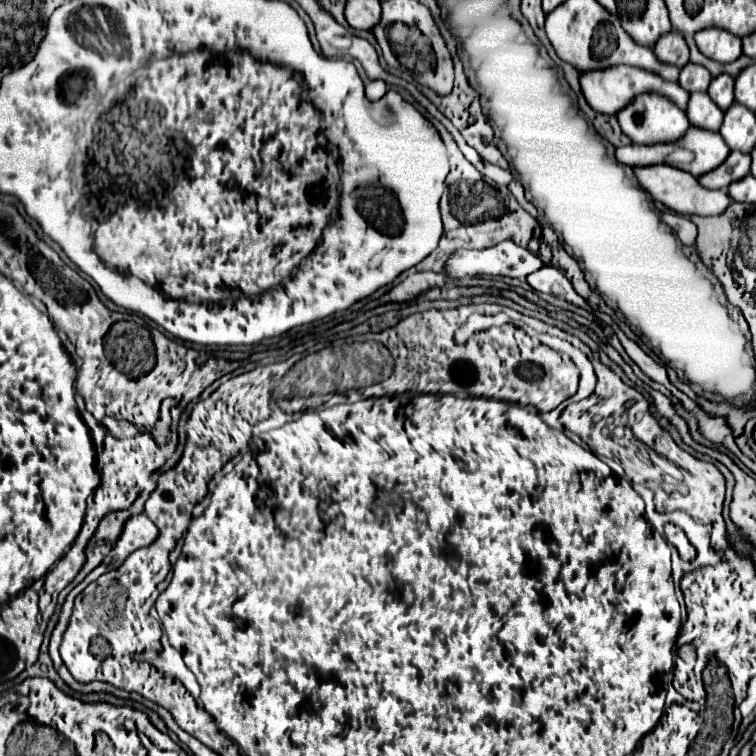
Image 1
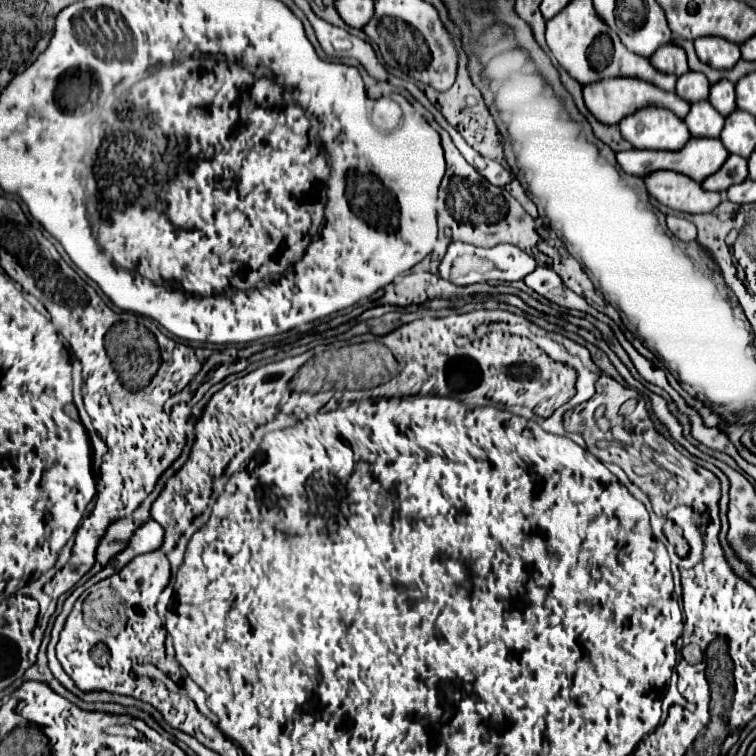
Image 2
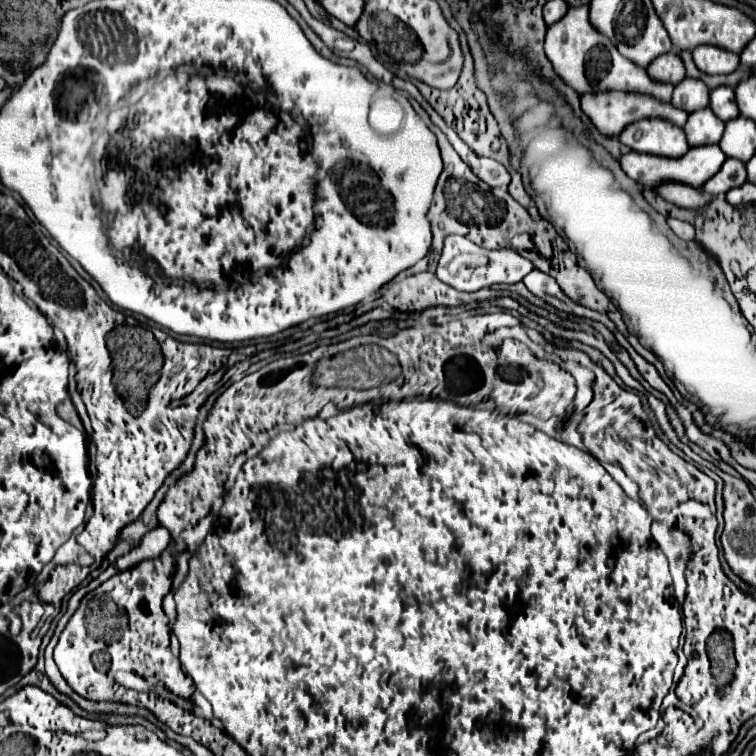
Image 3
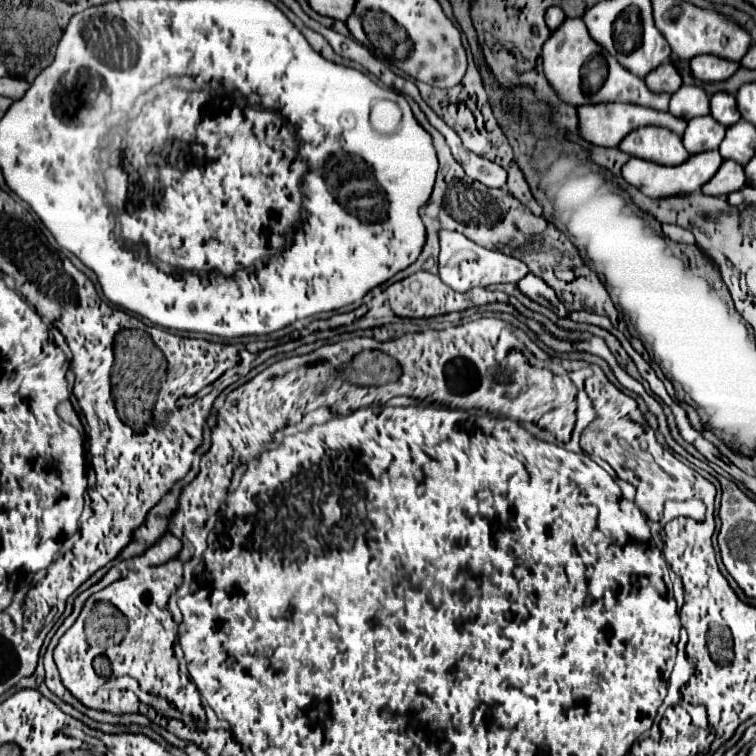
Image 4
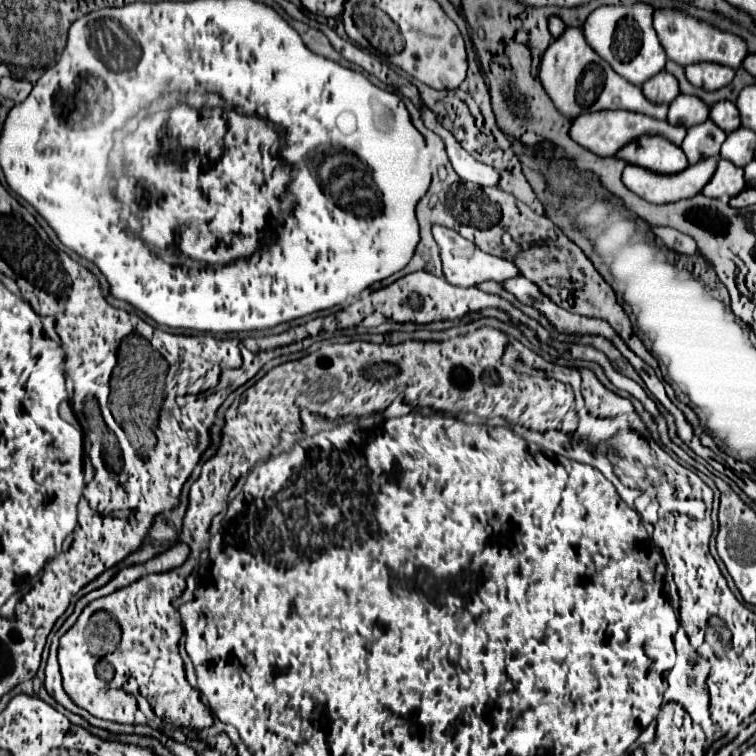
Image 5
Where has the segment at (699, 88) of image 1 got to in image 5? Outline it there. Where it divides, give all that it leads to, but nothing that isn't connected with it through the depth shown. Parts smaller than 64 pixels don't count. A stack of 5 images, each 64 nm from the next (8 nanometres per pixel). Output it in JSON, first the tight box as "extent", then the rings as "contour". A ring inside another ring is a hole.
{"extent":[668,96,708,128],"contour":[[[678,96],[668,110],[668,122],[674,126],[692,128],[694,124],[702,124],[708,120],[708,108],[696,96]]]}

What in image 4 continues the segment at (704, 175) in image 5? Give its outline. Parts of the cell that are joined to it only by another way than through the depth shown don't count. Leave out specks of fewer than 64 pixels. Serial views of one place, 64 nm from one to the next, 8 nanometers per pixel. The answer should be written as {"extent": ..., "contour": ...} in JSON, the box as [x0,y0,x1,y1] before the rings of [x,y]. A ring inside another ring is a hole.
{"extent":[622,150,722,198],"contour":[[[712,150],[712,152],[702,152],[702,154],[696,154],[696,156],[690,156],[684,164],[676,166],[676,168],[664,168],[660,164],[646,164],[646,160],[636,160],[636,158],[630,158],[624,168],[622,168],[622,176],[624,180],[638,188],[640,192],[644,192],[648,198],[672,198],[672,196],[684,196],[684,194],[692,194],[692,192],[698,192],[714,174],[716,170],[720,168],[722,164],[722,158],[720,158],[720,152],[718,150]]]}

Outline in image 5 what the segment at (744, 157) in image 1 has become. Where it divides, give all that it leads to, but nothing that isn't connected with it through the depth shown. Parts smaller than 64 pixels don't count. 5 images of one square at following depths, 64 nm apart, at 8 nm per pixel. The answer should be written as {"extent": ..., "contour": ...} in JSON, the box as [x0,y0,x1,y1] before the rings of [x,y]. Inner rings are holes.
{"extent":[702,160,746,198],"contour":[[[720,160],[718,168],[712,176],[712,180],[704,186],[702,194],[708,198],[734,198],[738,196],[742,190],[746,188],[746,180],[744,180],[744,170],[736,168],[732,162],[728,160]]]}

